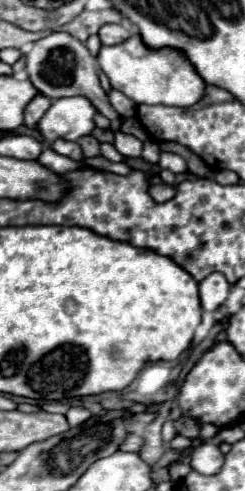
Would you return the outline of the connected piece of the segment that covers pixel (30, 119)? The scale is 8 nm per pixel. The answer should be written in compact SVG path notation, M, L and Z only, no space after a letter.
M41 94L35 96L35 98L29 102L29 106L25 108L25 122L23 122L23 126L35 130L37 124L39 124L39 120L43 118L43 114L47 112L49 106L51 106L51 100L49 100L47 96L41 96Z

